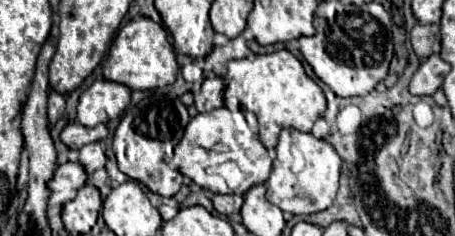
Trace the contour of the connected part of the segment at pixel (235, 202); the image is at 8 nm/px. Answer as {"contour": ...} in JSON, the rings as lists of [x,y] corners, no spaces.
{"contour":[[[215,195],[213,197],[213,207],[221,215],[235,215],[241,211],[243,197],[241,195]]]}

